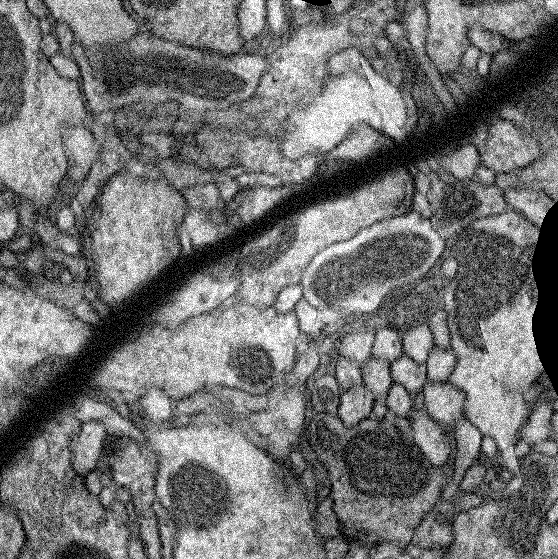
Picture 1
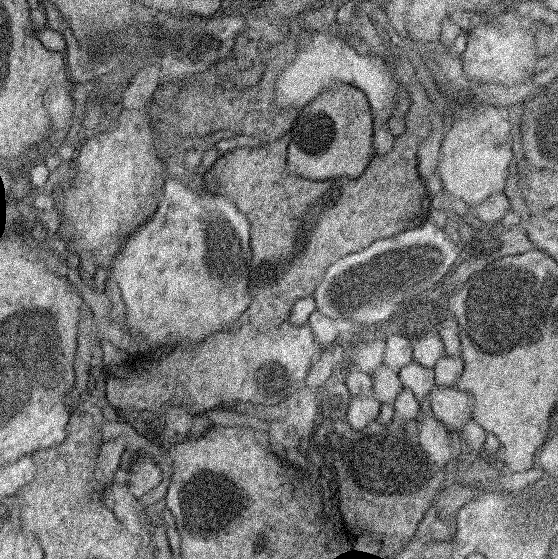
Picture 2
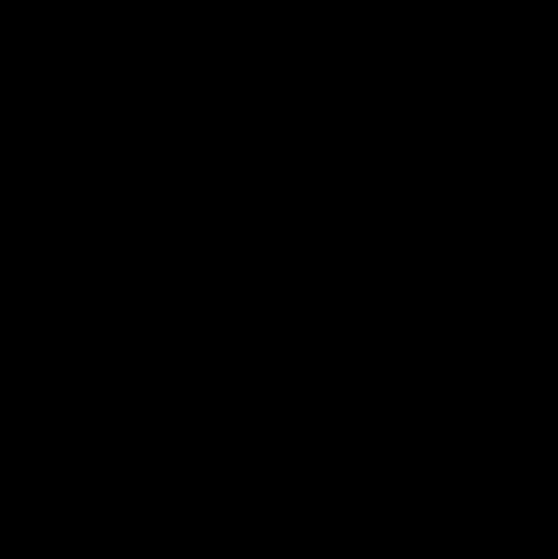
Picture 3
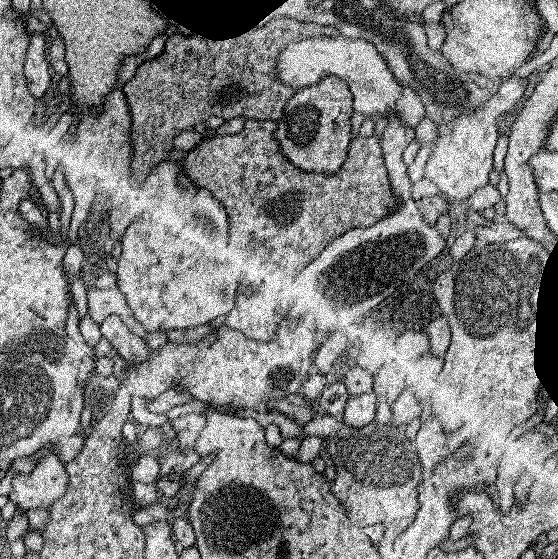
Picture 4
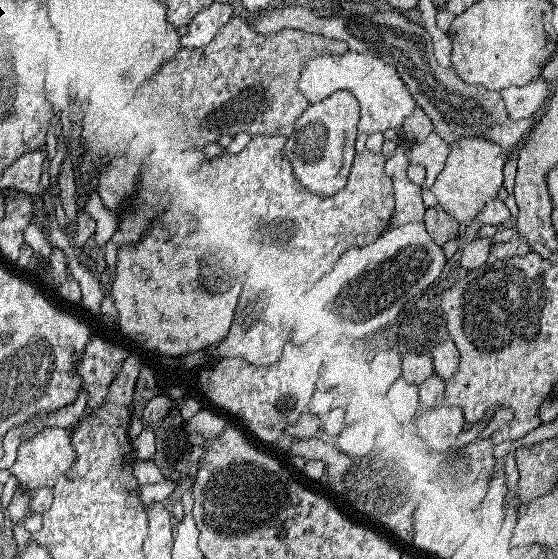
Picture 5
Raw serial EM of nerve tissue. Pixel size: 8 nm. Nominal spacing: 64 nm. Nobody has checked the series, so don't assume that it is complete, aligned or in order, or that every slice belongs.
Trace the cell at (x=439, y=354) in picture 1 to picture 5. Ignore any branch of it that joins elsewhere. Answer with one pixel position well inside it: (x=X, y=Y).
(x=432, y=392)

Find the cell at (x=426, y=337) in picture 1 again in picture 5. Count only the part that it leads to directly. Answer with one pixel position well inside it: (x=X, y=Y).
(x=416, y=368)

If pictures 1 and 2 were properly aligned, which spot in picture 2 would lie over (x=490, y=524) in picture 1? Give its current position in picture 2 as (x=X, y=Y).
(x=490, y=517)

